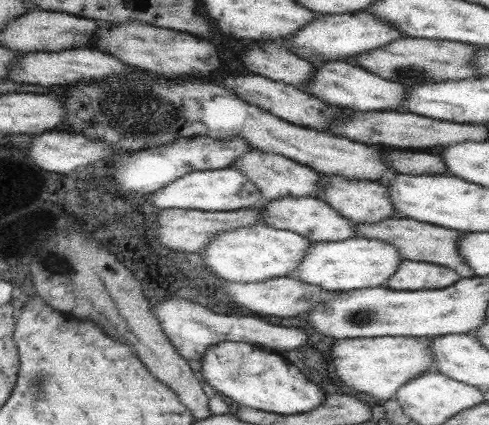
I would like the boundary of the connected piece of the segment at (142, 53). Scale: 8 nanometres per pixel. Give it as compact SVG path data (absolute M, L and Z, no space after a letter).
M140 20L113 24L108 21L102 22L100 34L96 34L89 46L111 53L131 66L151 70L169 78L183 78L191 74L193 78L209 78L213 72L223 68L223 60L215 44L181 30L153 26Z

